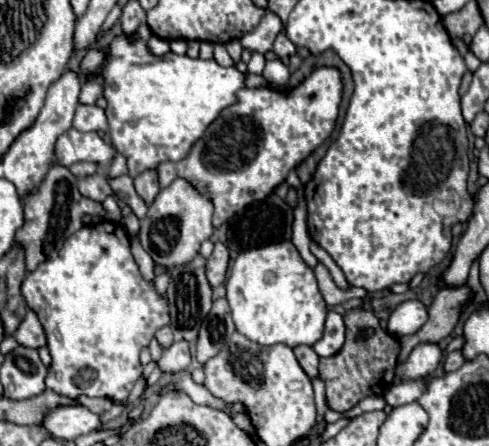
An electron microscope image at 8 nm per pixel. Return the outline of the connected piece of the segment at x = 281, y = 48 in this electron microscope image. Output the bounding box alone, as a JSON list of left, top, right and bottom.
[274,32,296,58]

